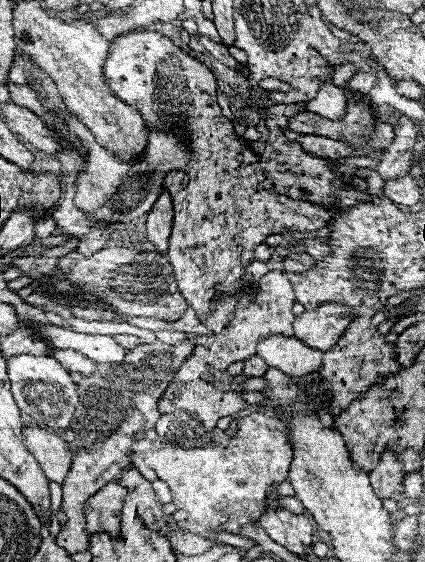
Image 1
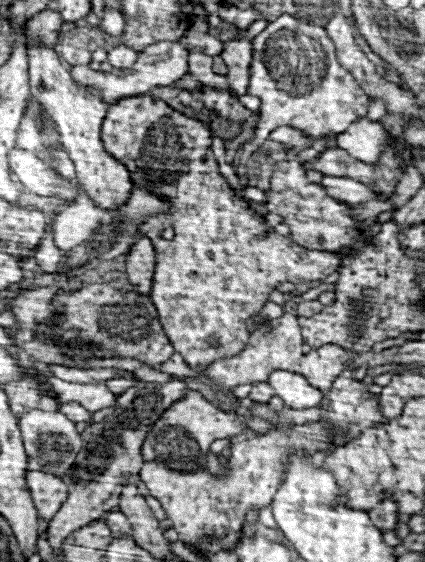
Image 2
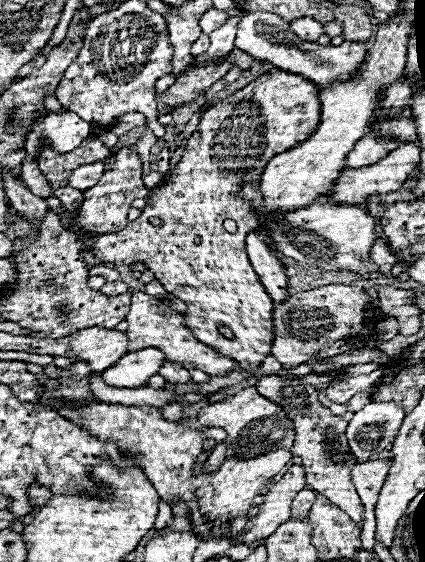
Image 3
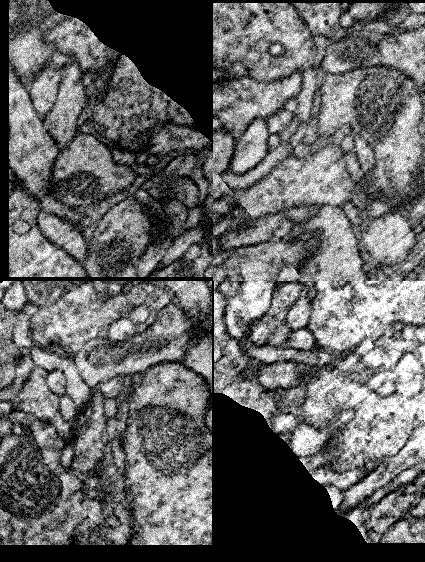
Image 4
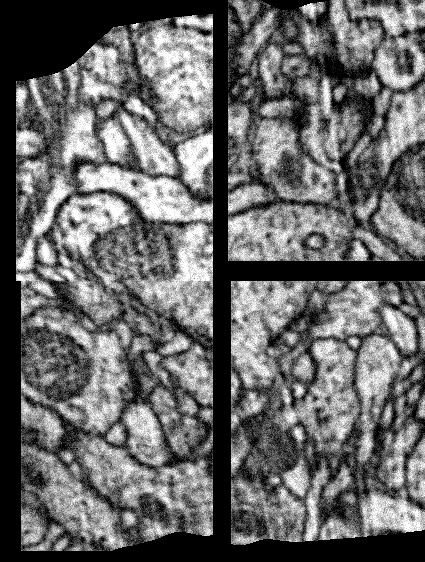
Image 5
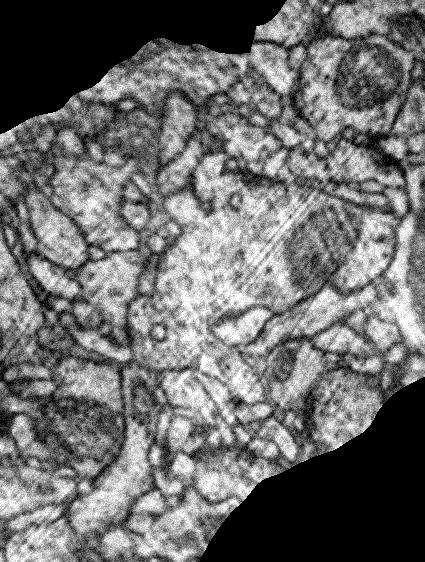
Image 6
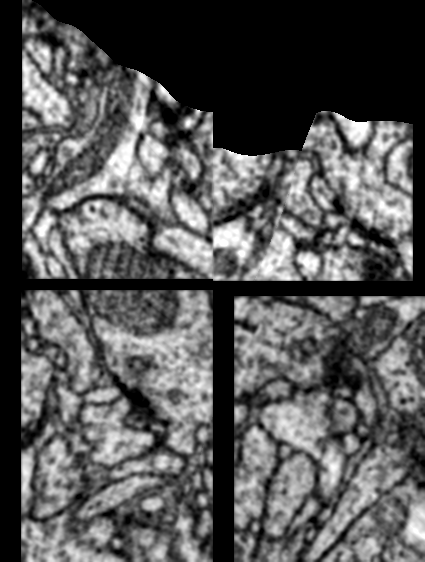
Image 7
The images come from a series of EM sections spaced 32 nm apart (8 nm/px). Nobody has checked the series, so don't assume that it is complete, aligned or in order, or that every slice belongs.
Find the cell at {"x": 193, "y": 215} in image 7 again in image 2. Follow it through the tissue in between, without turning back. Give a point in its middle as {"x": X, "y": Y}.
{"x": 39, "y": 181}

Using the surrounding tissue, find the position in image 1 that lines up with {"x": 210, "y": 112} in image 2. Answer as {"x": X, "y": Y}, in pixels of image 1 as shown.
{"x": 208, "y": 58}

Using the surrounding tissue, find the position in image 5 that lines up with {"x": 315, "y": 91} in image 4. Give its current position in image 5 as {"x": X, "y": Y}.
{"x": 378, "y": 237}

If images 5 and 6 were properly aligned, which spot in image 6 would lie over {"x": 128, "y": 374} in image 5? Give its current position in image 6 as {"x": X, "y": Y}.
{"x": 307, "y": 112}

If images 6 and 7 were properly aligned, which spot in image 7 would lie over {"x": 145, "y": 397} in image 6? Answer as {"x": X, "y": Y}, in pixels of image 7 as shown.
{"x": 375, "y": 323}

